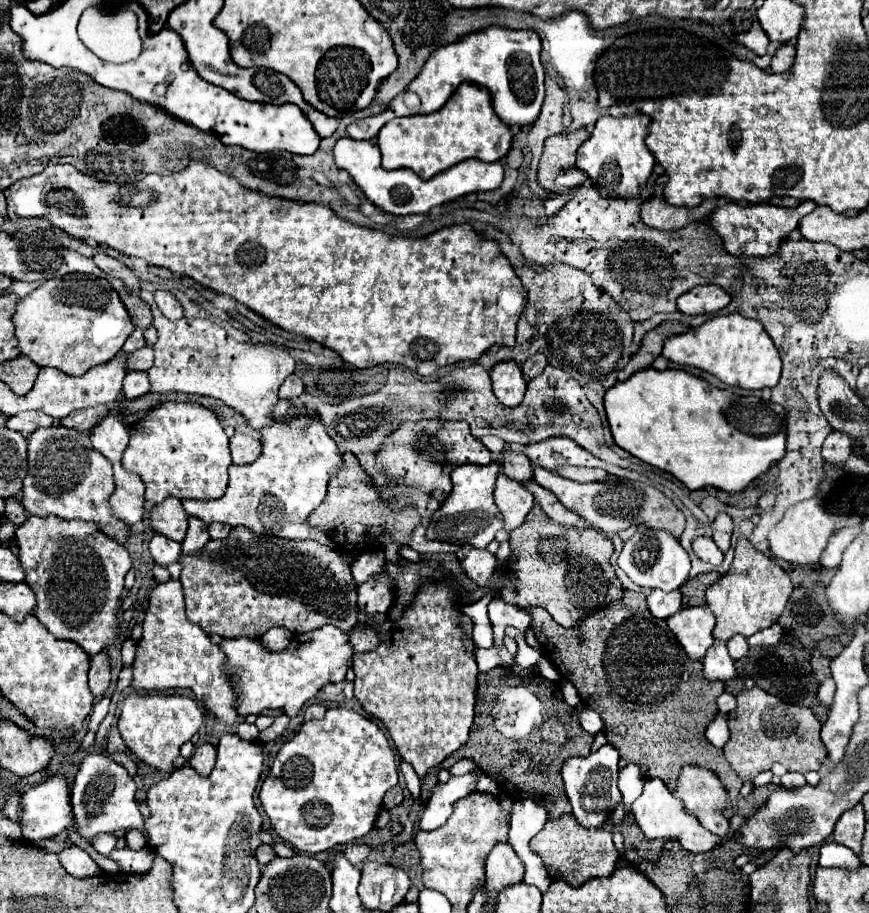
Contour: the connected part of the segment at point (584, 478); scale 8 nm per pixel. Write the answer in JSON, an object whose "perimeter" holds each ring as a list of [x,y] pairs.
{"perimeter":[[[558,467],[552,473],[558,473],[566,479],[572,479],[576,483],[588,483],[588,481],[606,481],[608,473],[602,469],[586,469],[586,467]]]}

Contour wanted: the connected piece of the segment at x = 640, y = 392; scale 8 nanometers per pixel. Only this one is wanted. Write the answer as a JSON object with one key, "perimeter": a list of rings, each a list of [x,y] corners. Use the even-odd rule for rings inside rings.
{"perimeter":[[[648,367],[626,381],[616,381],[604,395],[604,409],[616,445],[644,463],[672,473],[688,489],[710,485],[730,493],[742,491],[752,479],[762,475],[772,463],[778,463],[786,453],[786,421],[780,405],[764,403],[752,395],[742,397],[716,389],[704,379],[682,369],[656,371]]]}

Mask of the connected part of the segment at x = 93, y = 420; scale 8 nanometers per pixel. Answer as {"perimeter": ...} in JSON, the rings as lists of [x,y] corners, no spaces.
{"perimeter":[[[92,407],[92,409],[84,409],[84,411],[76,411],[64,419],[60,419],[60,425],[64,427],[74,427],[80,431],[90,431],[100,419],[104,419],[104,415],[108,413],[108,407]]]}

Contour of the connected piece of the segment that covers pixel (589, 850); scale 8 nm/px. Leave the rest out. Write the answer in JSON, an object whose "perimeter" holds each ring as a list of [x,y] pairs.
{"perimeter":[[[562,815],[556,821],[548,821],[544,829],[530,841],[532,851],[538,853],[548,867],[552,879],[564,879],[572,887],[582,887],[586,881],[596,877],[610,877],[616,871],[620,857],[612,843],[612,831],[608,829],[586,829],[572,815]]]}

